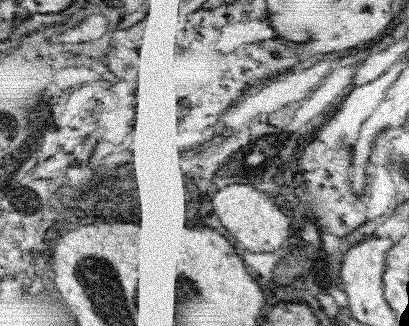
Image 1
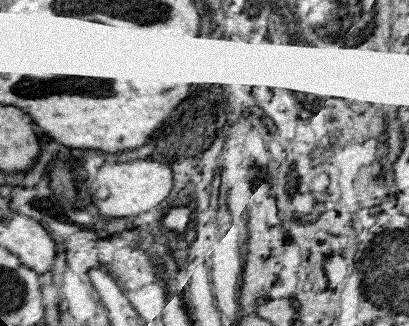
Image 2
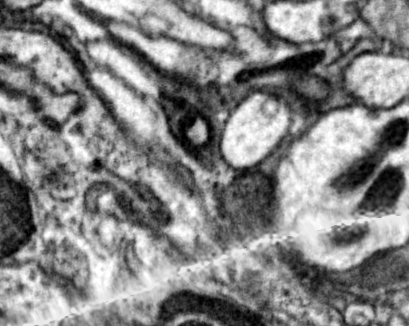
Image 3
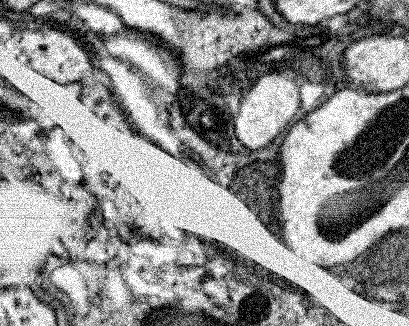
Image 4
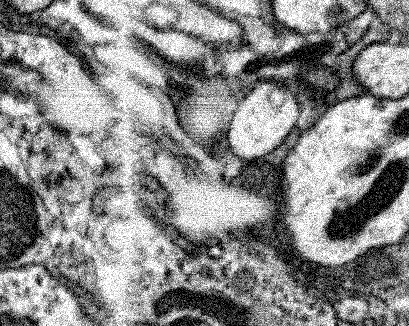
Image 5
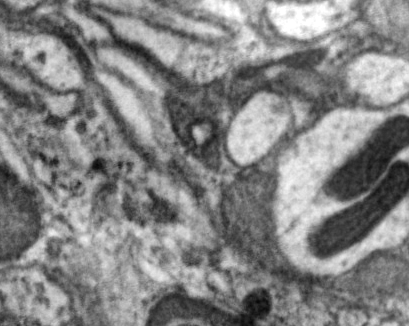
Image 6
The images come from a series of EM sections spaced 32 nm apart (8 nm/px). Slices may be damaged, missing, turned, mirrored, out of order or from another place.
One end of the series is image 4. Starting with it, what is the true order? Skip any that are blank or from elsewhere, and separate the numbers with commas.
4, 1, 6, 2, 3, 5

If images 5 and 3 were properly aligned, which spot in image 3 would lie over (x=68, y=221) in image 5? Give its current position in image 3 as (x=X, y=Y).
(x=61, y=217)

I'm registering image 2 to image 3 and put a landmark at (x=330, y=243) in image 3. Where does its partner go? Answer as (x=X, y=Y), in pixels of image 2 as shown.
(x=165, y=9)

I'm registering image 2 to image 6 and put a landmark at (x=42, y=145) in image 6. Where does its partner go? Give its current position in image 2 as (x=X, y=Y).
(x=320, y=291)

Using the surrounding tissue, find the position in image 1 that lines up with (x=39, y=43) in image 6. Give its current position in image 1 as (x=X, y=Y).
(x=381, y=11)

